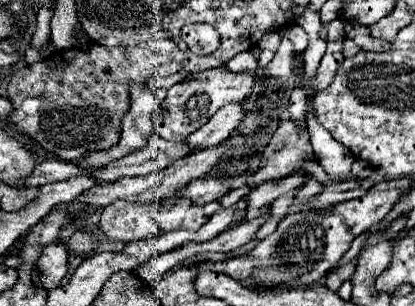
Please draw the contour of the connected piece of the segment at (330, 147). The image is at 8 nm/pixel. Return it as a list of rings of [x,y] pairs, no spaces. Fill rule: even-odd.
[[[306,105],[306,123],[310,131],[310,141],[314,147],[314,155],[318,157],[320,165],[332,179],[344,179],[350,173],[350,167],[354,163],[352,153],[344,149],[318,121],[312,117],[312,105]]]

